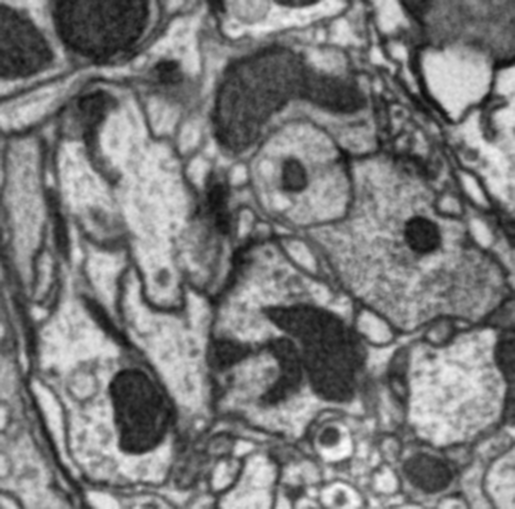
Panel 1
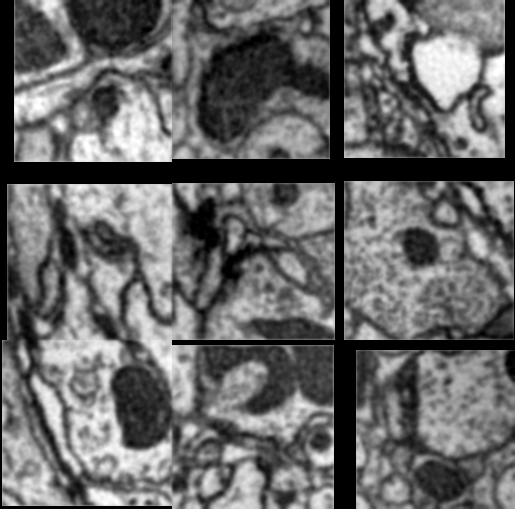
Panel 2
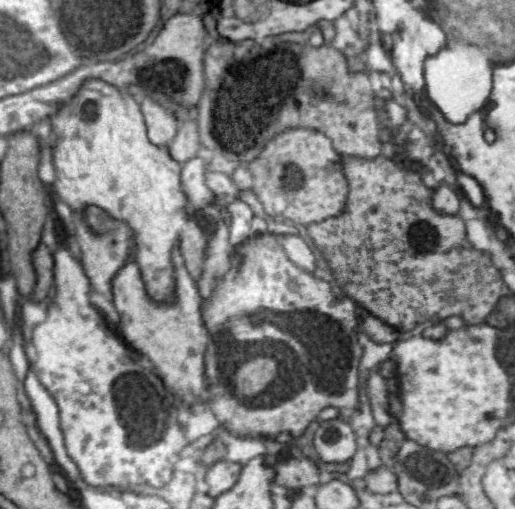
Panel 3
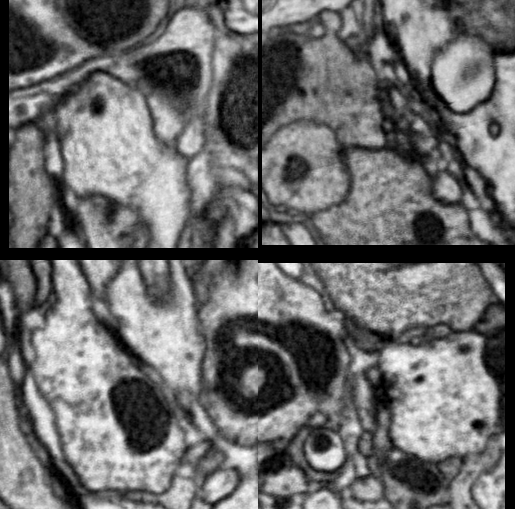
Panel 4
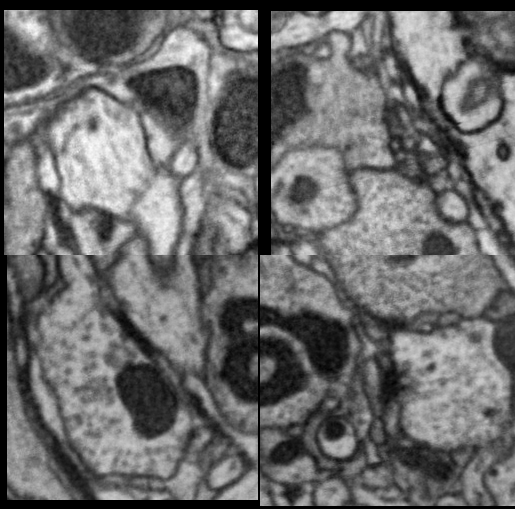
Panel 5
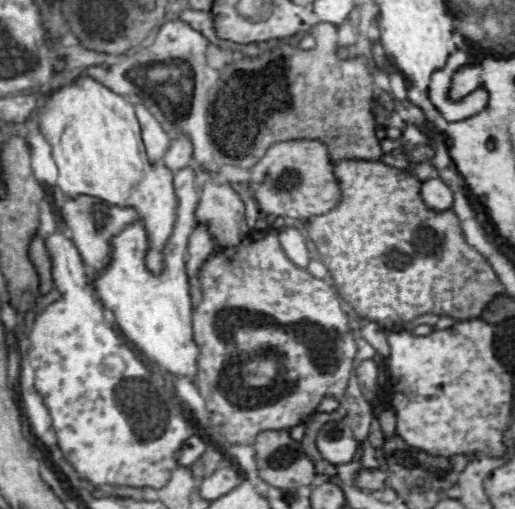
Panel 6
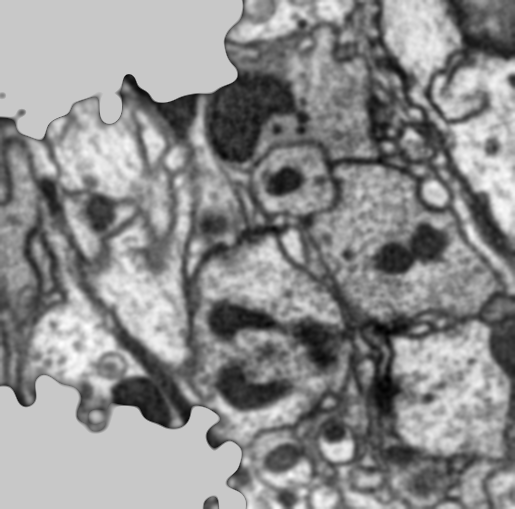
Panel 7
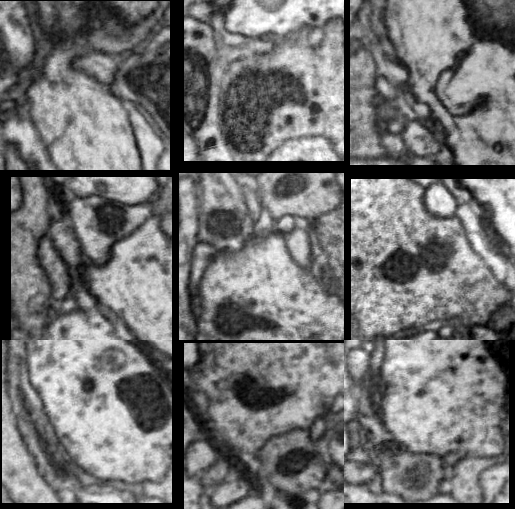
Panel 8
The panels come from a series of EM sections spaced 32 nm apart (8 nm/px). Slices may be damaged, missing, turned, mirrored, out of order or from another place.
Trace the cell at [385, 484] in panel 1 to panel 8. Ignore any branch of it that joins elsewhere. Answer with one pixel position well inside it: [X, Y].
[353, 472]

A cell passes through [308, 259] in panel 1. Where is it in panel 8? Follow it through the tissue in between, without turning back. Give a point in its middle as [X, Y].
[298, 244]

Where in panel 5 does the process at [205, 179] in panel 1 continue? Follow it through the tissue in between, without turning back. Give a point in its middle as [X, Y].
[165, 308]

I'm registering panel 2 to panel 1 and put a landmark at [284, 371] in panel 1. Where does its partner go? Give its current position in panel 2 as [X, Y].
[275, 376]

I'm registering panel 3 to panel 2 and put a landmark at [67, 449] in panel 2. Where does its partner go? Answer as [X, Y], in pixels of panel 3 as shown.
[65, 453]

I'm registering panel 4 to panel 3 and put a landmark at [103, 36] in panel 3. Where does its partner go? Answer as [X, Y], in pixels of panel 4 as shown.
[111, 29]

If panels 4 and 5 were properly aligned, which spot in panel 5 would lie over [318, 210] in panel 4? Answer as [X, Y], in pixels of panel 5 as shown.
[327, 230]

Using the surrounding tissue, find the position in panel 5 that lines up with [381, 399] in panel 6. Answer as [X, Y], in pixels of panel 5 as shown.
[383, 395]

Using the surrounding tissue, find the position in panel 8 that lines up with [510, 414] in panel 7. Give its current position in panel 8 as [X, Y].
[503, 408]

